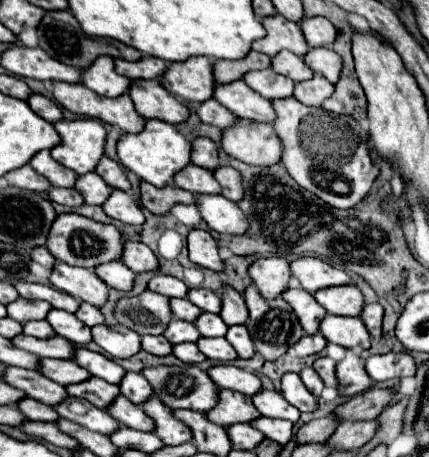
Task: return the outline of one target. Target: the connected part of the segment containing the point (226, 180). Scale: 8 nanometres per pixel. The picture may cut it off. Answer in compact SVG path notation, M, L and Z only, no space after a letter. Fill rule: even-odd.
M218 166L216 170L212 170L212 174L222 188L222 192L220 192L222 196L226 196L228 200L234 200L234 202L238 202L242 198L240 172L236 172L232 166Z

